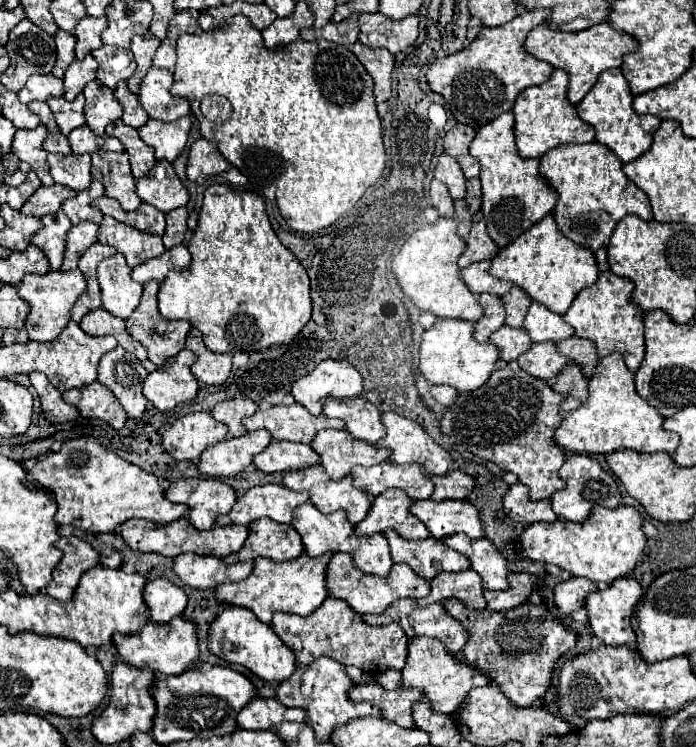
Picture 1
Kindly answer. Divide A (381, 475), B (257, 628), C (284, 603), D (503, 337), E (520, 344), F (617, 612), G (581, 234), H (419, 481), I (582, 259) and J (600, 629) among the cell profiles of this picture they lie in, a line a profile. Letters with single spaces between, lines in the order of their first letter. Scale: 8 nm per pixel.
A H
B
C
D E
F J
G
I

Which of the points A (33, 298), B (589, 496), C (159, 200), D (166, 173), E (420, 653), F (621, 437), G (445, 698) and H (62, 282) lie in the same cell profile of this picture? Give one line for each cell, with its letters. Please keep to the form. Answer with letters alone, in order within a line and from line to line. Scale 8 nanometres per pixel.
A H
B
C D
E G
F

